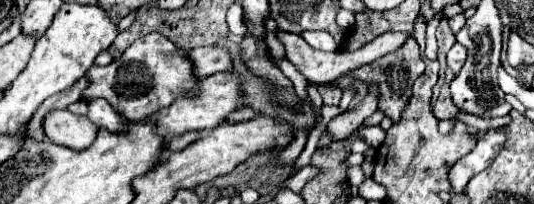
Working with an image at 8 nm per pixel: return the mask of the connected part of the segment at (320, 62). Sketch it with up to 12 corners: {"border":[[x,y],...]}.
{"border":[[384,33],[358,51],[324,53],[300,35],[276,37],[308,81],[332,83],[406,41]]}

